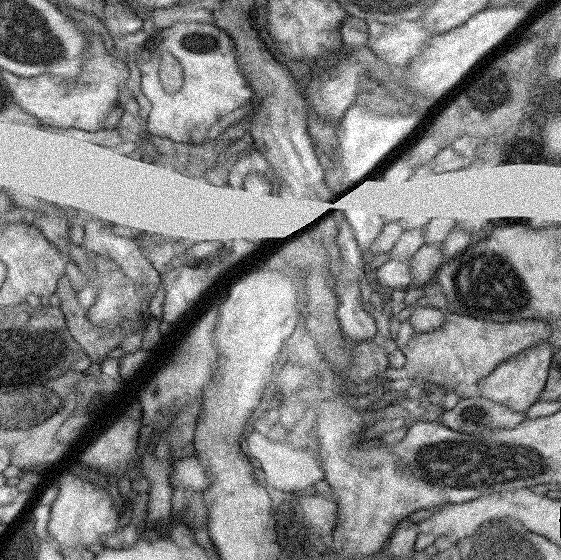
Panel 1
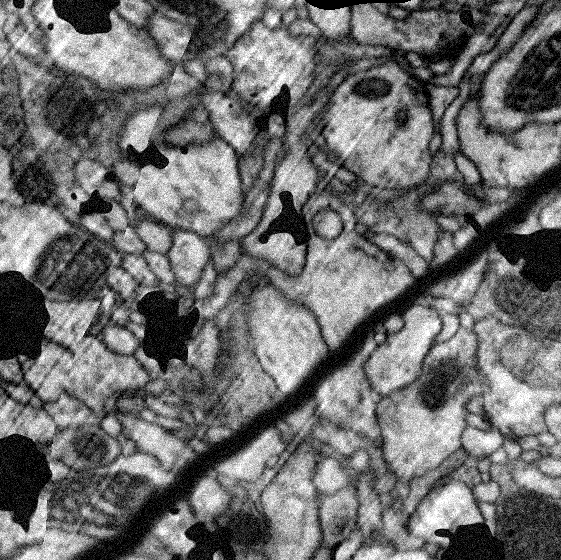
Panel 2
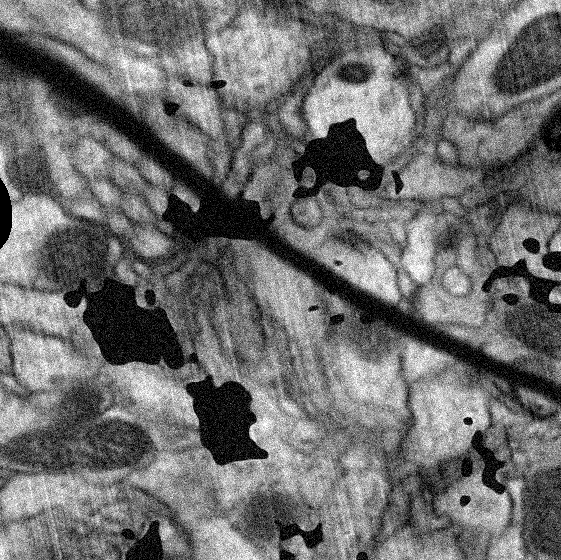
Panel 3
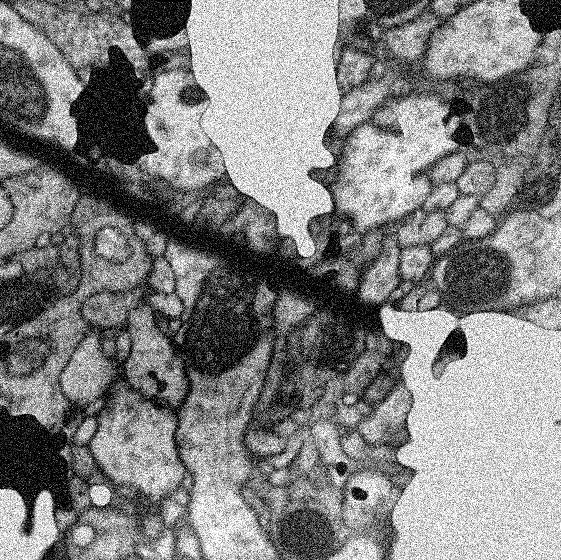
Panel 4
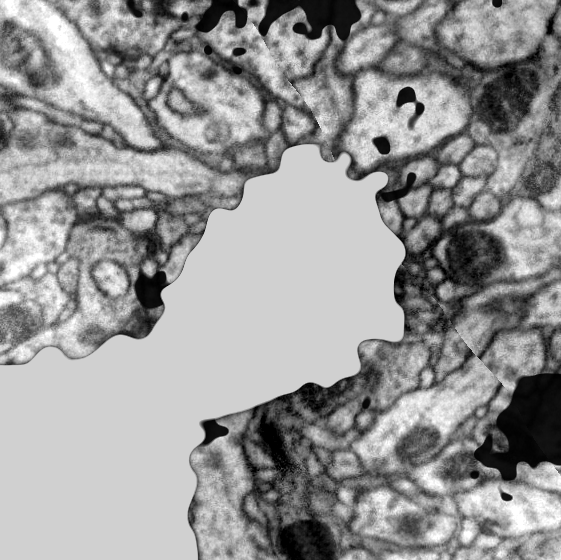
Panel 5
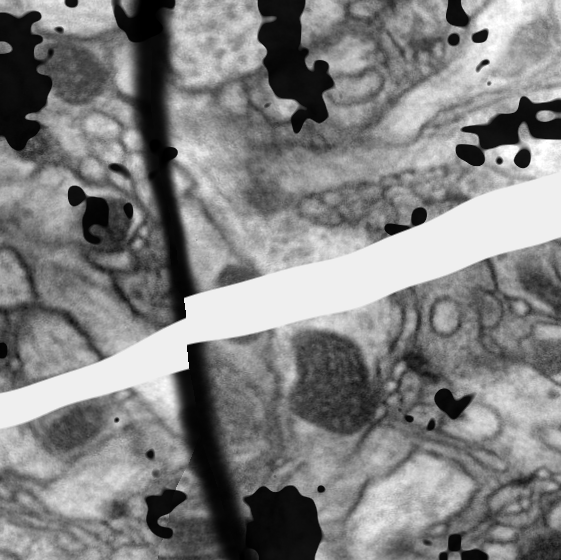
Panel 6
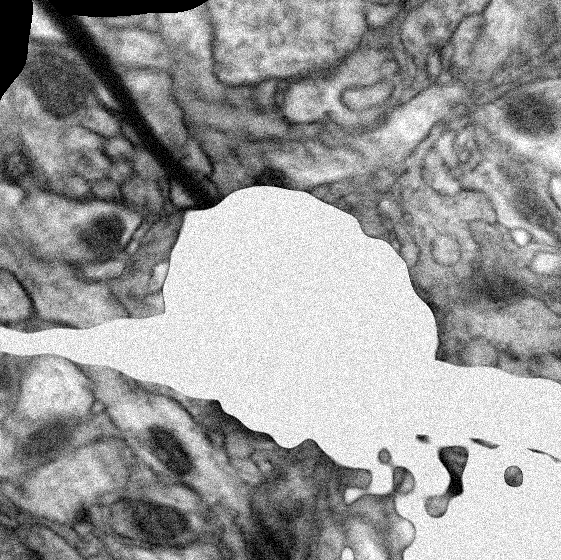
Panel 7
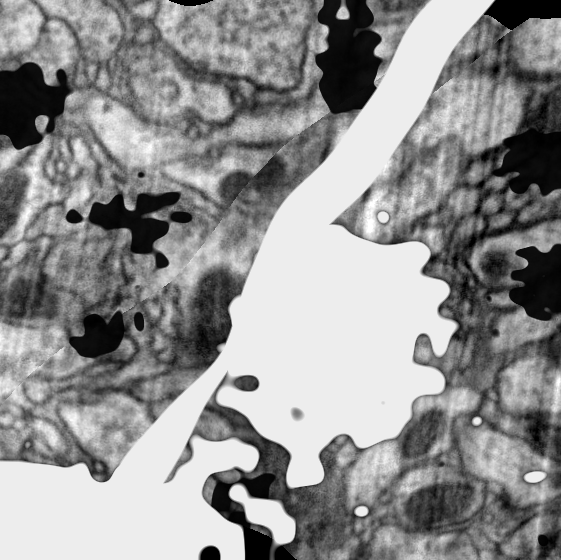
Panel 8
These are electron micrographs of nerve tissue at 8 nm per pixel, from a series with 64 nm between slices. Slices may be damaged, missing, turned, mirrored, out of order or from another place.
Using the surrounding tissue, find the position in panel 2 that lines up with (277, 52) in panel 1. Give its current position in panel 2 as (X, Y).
(296, 96)

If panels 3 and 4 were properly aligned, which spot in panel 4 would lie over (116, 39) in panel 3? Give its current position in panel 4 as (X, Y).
(418, 7)

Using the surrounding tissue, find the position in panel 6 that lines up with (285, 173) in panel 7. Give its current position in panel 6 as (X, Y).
(277, 185)

